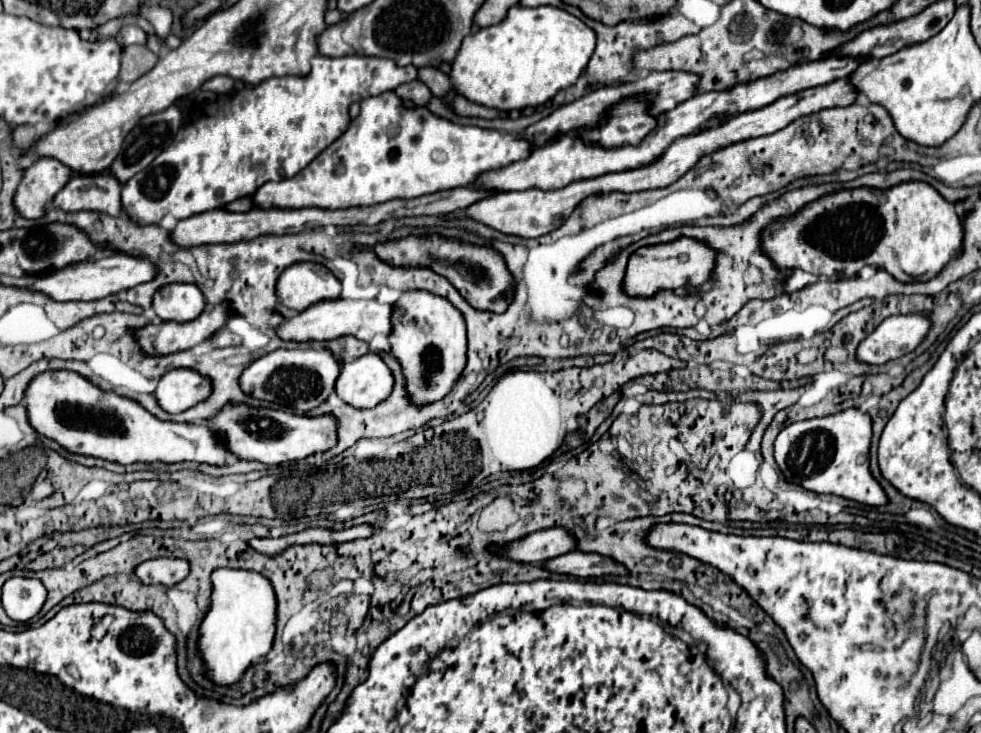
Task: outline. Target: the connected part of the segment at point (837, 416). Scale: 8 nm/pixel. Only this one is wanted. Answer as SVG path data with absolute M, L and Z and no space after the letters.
M846 409L846 411L826 415L820 419L808 419L808 421L798 421L798 423L788 425L776 437L774 457L784 477L790 483L798 483L804 489L814 491L814 493L832 493L832 495L840 495L864 505L880 507L888 503L888 495L870 473L870 459L868 459L870 441L872 441L872 417L860 409Z

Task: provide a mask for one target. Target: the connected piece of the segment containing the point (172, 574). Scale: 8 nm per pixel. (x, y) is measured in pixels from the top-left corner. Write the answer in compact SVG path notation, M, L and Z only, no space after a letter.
M158 557L142 561L134 575L144 585L166 585L172 587L188 577L188 561L186 559L170 559L170 557Z

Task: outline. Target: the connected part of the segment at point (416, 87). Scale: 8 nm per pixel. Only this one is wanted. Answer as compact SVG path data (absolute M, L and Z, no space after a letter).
M414 79L414 81L410 81L410 83L400 85L400 87L396 89L396 95L398 95L400 99L410 99L410 101L414 101L418 107L428 107L428 103L430 103L430 99L432 99L430 89L428 89L420 79Z

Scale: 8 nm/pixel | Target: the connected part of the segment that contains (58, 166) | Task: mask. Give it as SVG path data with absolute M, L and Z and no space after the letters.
M40 157L34 161L22 177L16 191L14 203L22 217L38 219L44 215L44 205L54 199L54 195L68 183L72 169L58 159Z

